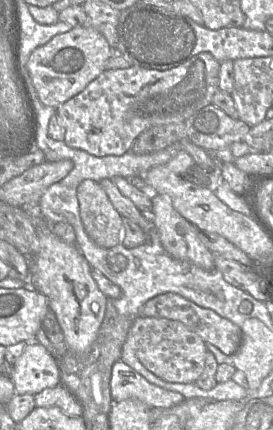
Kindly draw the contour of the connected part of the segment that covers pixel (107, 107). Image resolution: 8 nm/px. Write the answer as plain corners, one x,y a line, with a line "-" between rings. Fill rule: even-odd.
201,52
179,66
167,69
145,69
131,66
125,69
104,70
81,92
62,103
55,109
58,123
65,129
63,142
91,155
103,157
122,156
130,151
132,143
143,131
154,127
185,122
194,113
212,103
219,88
221,62
210,53

